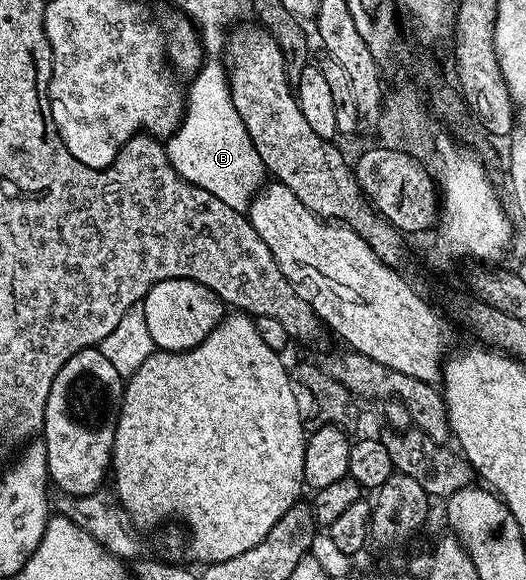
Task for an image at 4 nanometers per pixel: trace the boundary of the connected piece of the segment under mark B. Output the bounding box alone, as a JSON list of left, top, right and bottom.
[164,53,267,211]

